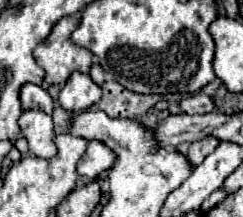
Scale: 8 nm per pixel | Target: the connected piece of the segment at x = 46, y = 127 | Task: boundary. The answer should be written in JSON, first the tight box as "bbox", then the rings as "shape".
{"bbox":[18,110,56,158],"shape":[[[24,110],[18,120],[22,136],[28,140],[28,148],[38,158],[52,158],[56,154],[52,116],[42,110]]]}

